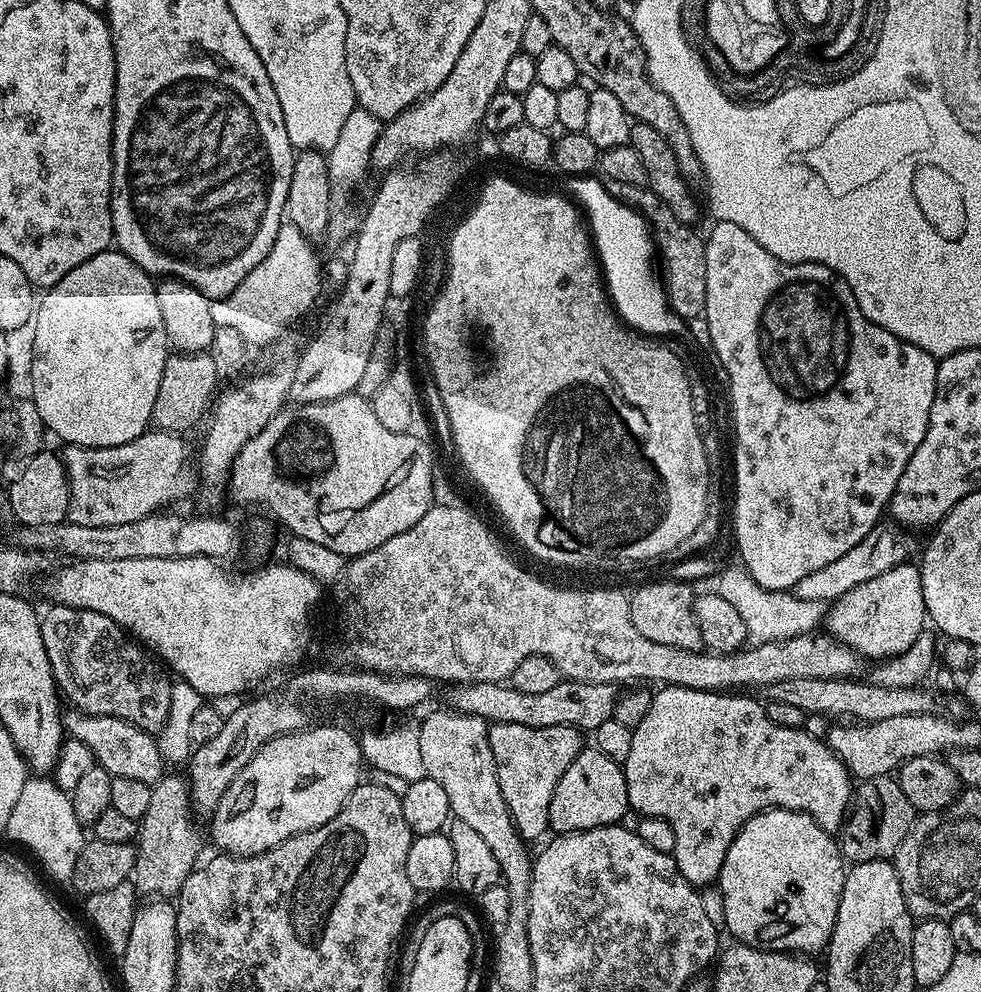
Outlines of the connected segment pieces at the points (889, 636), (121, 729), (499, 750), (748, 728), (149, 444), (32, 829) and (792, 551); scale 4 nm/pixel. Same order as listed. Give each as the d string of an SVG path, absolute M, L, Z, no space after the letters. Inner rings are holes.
M905 562L894 566L894 570L886 570L886 574L878 574L878 578L870 578L870 582L862 582L862 586L854 586L842 598L838 598L827 609L826 632L835 640L841 640L850 646L861 658L872 659L872 662L884 662L894 656L900 656L926 631L926 613L922 598L922 578L919 567L915 563Z
M79 710L63 717L64 727L74 739L84 742L93 754L95 763L101 764L113 777L138 778L138 782L157 784L166 775L166 765L158 750L153 733L143 732L139 723L117 716L90 716Z
M493 724L489 727L488 741L496 759L498 786L502 786L502 798L506 798L512 820L525 841L533 842L549 831L550 798L554 798L554 786L558 786L558 778L566 774L570 762L574 762L580 752L580 739L580 729L570 726L535 728L521 724Z
M669 684L659 690L661 692L657 691L652 697L650 711L647 712L646 718L642 718L642 722L638 722L638 726L632 730L630 754L622 767L626 778L629 808L639 812L641 816L661 816L666 818L666 822L670 822L670 826L674 826L672 855L676 857L676 865L682 878L686 878L686 882L690 882L693 886L715 885L720 878L722 862L726 862L726 850L730 850L730 842L734 842L741 826L768 808L785 808L795 812L805 812L810 814L810 818L814 818L814 822L818 822L818 826L822 826L822 830L833 834L839 833L840 829L843 828L852 806L854 778L819 735L804 728L787 728L770 722L767 707L763 703L759 704L758 701L751 700L748 696L736 696L740 694L729 694L727 691L703 692L693 688L683 688L677 684Z
M149 430L141 434L138 438L134 438L130 442L126 442L122 446L110 446L109 448L83 448L77 444L69 444L62 452L64 469L68 475L68 520L78 526L122 526L122 522L138 522L138 518L143 516L151 516L159 513L167 506L171 500L184 500L192 491L195 490L196 484L198 488L198 468L194 463L194 452L184 445L185 437L174 432L161 432L159 430Z
M46 776L29 777L22 786L4 832L10 839L30 848L54 879L69 881L75 875L78 854L86 843L86 832L74 814L69 793L59 789L53 779Z
M717 220L711 226L713 228L706 232L704 241L704 249L706 250L706 306L703 316L706 322L710 324L711 341L713 342L711 351L720 359L720 364L724 367L725 374L728 375L728 392L732 395L732 416L736 419L736 530L734 529L734 548L736 552L740 551L739 563L758 582L758 586L770 590L773 594L784 594L795 589L796 584L802 582L802 578L806 578L808 574L814 574L814 570L822 570L822 566L827 566L830 562L842 558L842 554L846 554L846 550L854 550L854 546L858 546L858 542L862 542L862 538L866 538L866 534L870 534L881 523L882 517L880 515L885 515L887 506L892 501L892 495L898 486L898 478L902 478L902 470L906 470L906 462L910 462L910 458L914 458L914 450L918 450L918 442L922 442L922 438L926 434L926 426L930 422L930 406L934 406L938 360L926 350L922 350L905 340L900 340L894 334L890 334L890 330L870 322L870 318L866 318L866 314L862 314L862 310L857 306L850 286L846 286L846 282L837 272L831 272L829 268L821 264L787 264L782 262L778 258L774 258L774 254L762 250L762 246L758 246L758 242L754 242L754 238L750 238L750 234L746 234L746 230L742 230L742 226L734 226L734 222Z

